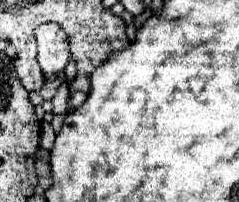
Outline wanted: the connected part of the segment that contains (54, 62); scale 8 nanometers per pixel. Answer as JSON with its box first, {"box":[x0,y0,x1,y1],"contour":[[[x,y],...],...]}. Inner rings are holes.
{"box":[35,23,69,77],"contour":[[[45,23],[35,29],[37,37],[37,59],[45,77],[61,73],[69,61],[69,43],[65,31],[57,23]]]}

